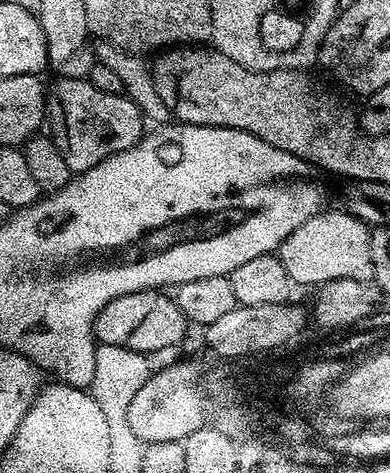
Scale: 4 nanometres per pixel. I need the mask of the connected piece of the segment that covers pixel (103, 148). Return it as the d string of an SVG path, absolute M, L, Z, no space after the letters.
M67 76L59 80L49 88L49 128L53 133L55 145L61 150L65 162L70 166L72 173L82 174L88 172L93 166L97 166L105 158L109 158L118 152L129 150L138 144L145 135L143 128L143 116L140 105L126 95L118 92L106 92L101 90L90 79L74 80Z

